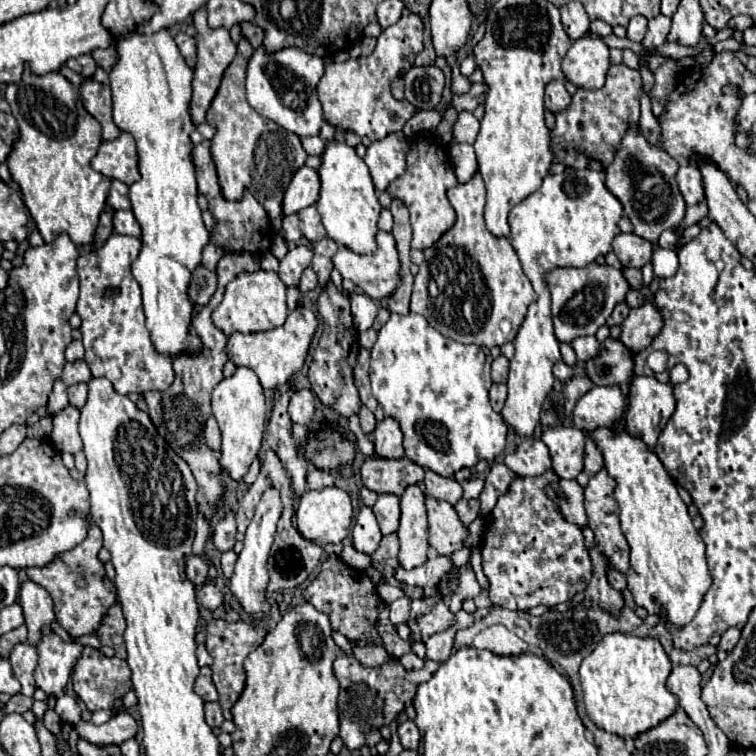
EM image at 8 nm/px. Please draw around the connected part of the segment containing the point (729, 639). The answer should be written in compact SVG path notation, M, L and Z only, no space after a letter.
M729 628L727 632L721 634L721 642L719 642L717 648L725 650L725 652L731 652L731 650L735 648L735 644L739 642L739 634L741 634L741 632L739 632L737 628Z

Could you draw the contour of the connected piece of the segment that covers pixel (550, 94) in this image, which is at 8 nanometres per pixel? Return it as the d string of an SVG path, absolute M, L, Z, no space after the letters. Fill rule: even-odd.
M551 80L545 88L545 108L553 114L567 108L571 104L571 96L565 90L565 80Z

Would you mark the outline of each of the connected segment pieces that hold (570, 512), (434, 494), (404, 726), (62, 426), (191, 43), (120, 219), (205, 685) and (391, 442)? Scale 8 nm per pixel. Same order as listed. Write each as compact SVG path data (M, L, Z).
M559 478L555 484L547 484L547 496L557 502L559 514L567 522L577 524L579 528L587 526L587 516L583 510L583 488L577 484L577 480Z
M427 470L423 482L427 488L427 496L431 496L431 498L455 504L463 496L463 488L455 478L445 478L445 476L439 476L439 474Z
M405 720L405 722L401 722L399 724L399 738L401 738L401 744L403 744L403 748L411 748L411 750L415 750L417 746L419 746L419 728L415 726L415 722L413 720Z
M67 406L59 414L53 416L51 440L61 452L75 454L83 448L79 432L77 432L77 422L79 422L79 410L75 406Z
M179 32L179 34L175 36L175 42L177 42L177 48L179 48L179 52L183 54L187 66L193 68L195 62L197 62L197 56L195 56L195 40L193 40L191 36L187 36L185 32Z
M119 210L113 214L113 228L117 234L129 234L139 238L141 236L141 228L133 216L131 210Z
M203 666L201 668L201 674L197 676L195 680L195 692L205 700L205 702L215 702L219 696L217 696L217 690L211 682L211 668L209 666Z
M385 418L377 422L375 432L371 434L375 444L375 454L381 458L403 458L403 432L395 418Z

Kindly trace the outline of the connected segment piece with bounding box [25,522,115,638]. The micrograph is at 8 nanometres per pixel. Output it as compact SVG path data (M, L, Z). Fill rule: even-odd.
M91 522L89 536L75 546L73 550L57 556L53 566L43 566L43 568L27 568L27 576L31 582L39 584L45 588L55 604L55 616L57 622L73 636L85 636L85 634L95 634L99 628L99 622L103 614L109 610L109 606L115 602L115 592L113 584L107 580L103 564L99 562L97 554L103 546L103 534L101 530Z

